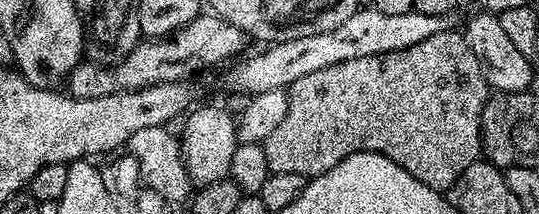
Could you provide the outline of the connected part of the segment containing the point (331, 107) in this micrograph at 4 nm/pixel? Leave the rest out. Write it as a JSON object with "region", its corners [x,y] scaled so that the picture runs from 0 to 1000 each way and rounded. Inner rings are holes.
{"region":[[[837,140],[801,159],[801,178],[787,178],[787,196],[772,196],[772,215],[757,215],[757,234],[735,234],[720,252],[690,252],[683,271],[651,271],[646,290],[623,290],[623,308],[601,308],[601,327],[586,327],[579,346],[564,346],[564,364],[549,364],[549,383],[538,397],[531,430],[534,458],[534,533],[519,565],[519,589],[497,626],[490,664],[497,720],[497,776],[503,804],[525,804],[527,813],[557,813],[570,832],[581,832],[616,794],[638,738],[646,738],[662,710],[696,710],[757,794],[764,832],[787,850],[801,888],[826,902],[868,794],[868,776],[889,762],[894,706],[894,537],[905,463],[905,397],[891,290],[883,252],[876,252],[876,215],[868,215],[863,164],[855,145]]]}

